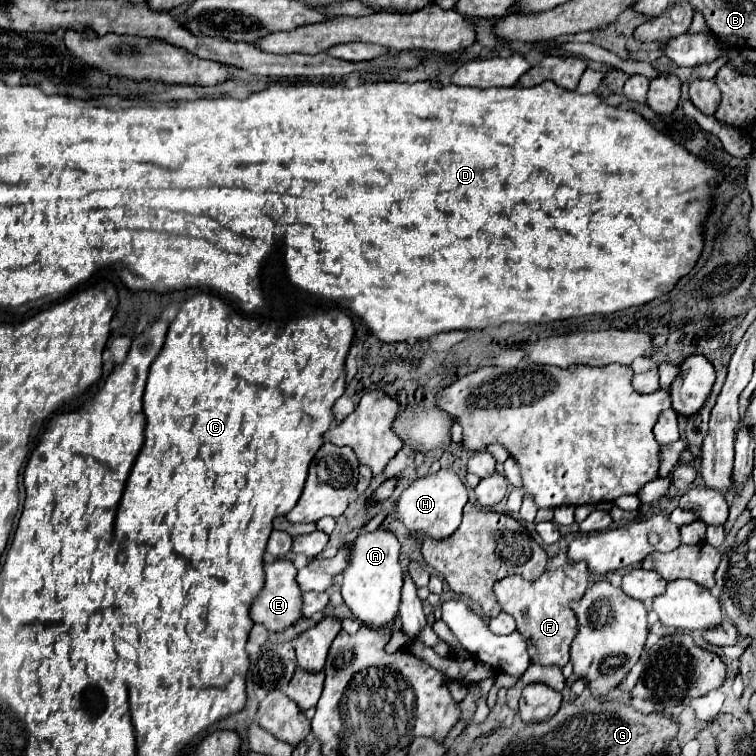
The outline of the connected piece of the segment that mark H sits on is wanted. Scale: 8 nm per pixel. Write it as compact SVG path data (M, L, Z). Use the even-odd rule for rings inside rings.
M439 469L437 473L429 473L425 477L415 479L401 493L397 509L401 515L401 523L409 531L415 531L419 541L423 541L425 537L433 537L435 541L441 541L453 535L453 531L459 527L461 513L467 501L469 501L469 491L459 479L459 475L453 469Z

